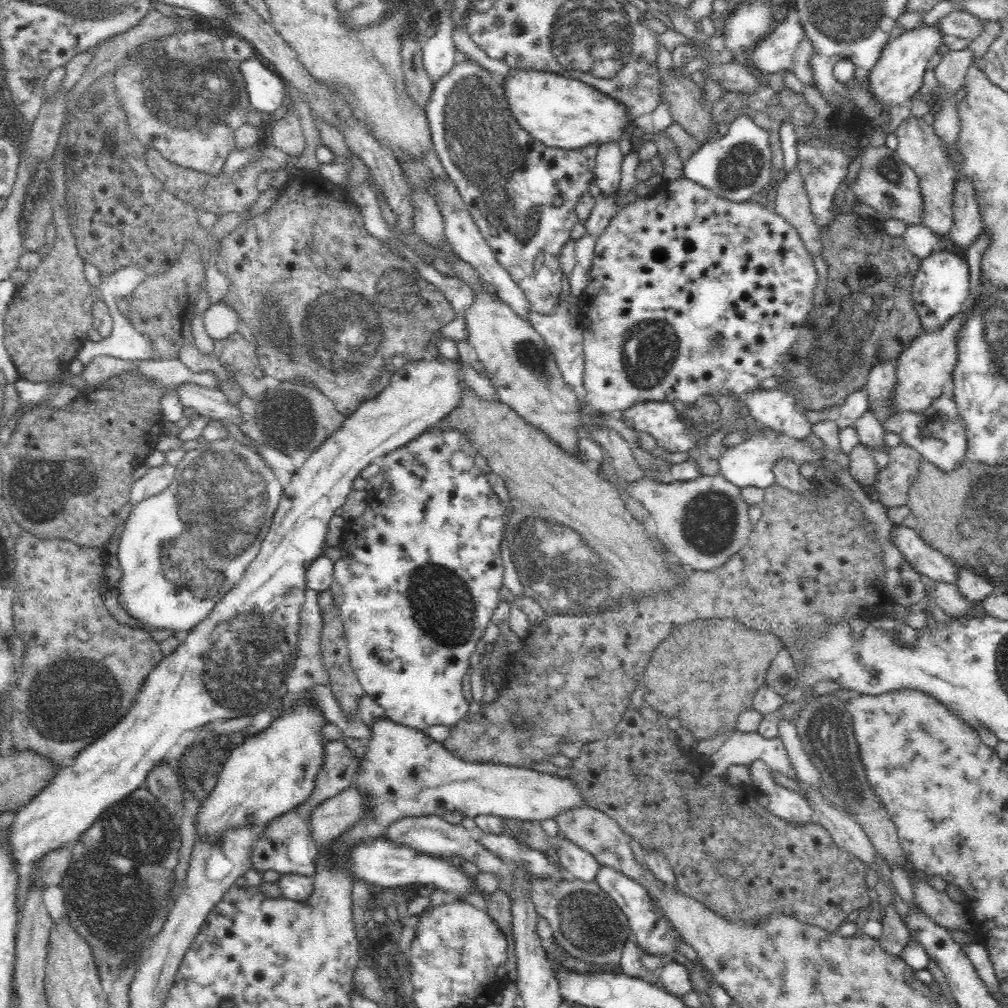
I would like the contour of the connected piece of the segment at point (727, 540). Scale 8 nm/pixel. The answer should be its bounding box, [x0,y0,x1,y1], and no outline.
[623,473,752,571]

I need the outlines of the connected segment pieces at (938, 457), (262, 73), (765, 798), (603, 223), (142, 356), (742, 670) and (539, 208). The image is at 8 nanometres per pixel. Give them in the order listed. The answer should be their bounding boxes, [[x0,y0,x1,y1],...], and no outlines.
[[882,394,969,472],[239,56,286,113],[750,759,814,824],[585,187,637,239],[76,309,154,366],[641,618,782,741],[424,56,598,314]]

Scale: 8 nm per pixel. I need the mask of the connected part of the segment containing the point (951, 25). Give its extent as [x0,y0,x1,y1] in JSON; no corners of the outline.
[938,9,982,43]

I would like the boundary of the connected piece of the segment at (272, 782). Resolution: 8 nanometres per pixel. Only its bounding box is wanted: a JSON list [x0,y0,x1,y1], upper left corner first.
[196,703,328,844]

